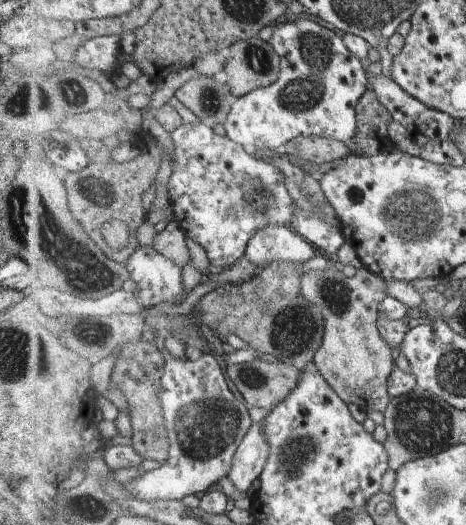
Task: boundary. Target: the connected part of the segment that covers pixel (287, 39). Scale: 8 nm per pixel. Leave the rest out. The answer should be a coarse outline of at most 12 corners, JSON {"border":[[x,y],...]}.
{"border":[[315,19],[273,26],[279,79],[232,101],[247,148],[349,148],[366,63]]}

